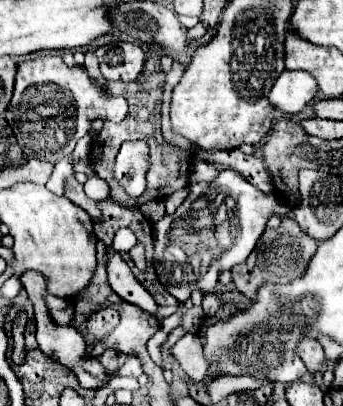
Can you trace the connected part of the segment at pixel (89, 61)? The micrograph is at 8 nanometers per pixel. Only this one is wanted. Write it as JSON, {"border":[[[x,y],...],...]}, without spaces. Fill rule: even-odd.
{"border":[[[92,50],[84,52],[84,66],[86,66],[86,70],[88,70],[90,78],[94,78],[94,80],[96,80],[96,82],[100,82],[100,84],[106,84],[104,76],[100,74],[100,68],[98,68],[98,60],[96,60],[96,54],[94,54]]]}

